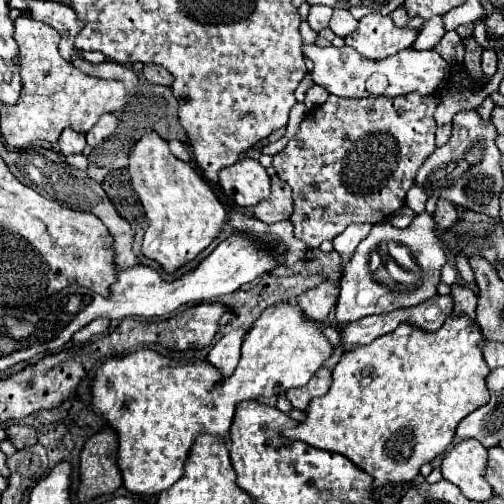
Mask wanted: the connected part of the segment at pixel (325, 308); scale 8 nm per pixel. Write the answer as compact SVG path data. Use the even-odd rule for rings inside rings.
M325 281L325 283L301 293L297 297L297 303L309 319L327 323L327 315L329 315L331 307L337 303L337 297L339 297L339 287Z

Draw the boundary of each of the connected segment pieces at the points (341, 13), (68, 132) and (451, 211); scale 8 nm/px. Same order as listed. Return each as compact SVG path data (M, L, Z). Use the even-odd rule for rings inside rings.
M335 9L329 27L331 27L331 31L335 35L347 37L349 33L353 33L353 29L357 29L357 19L349 11L345 11L345 9Z
M63 129L61 137L59 137L59 149L63 155L73 155L73 153L83 153L85 149L85 135L81 131L73 131L73 129Z
M439 199L437 203L437 209L435 209L435 221L439 227L443 229L451 229L455 223L457 223L457 211L453 207L453 203L445 201L445 199Z

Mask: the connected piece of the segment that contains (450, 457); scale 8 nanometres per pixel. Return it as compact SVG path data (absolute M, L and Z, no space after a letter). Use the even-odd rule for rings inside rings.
M473 439L455 443L441 461L443 479L459 487L467 499L485 501L493 495L491 485L485 481L487 449Z

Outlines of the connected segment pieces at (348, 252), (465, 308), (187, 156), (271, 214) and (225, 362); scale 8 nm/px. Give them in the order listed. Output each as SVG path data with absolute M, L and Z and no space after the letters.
M349 225L349 229L345 229L339 237L335 237L333 247L341 257L341 273L345 269L345 265L349 263L349 259L353 257L357 245L369 235L369 229L373 229L371 225Z
M453 285L453 293L451 297L455 299L455 307L453 307L453 315L467 315L469 319L477 319L475 317L475 307L477 307L477 295L463 285Z
M169 141L169 151L177 157L177 159L181 159L181 161L191 161L191 153L189 153L189 149L187 149L187 145L185 143L181 143L181 141Z
M277 175L271 177L271 195L269 199L261 201L253 207L253 217L257 217L263 223L277 223L291 217L293 211L293 199L291 189L285 181L281 181Z
M235 329L227 335L223 335L211 349L207 361L219 369L219 373L223 377L229 377L237 363L239 363L239 357L241 357L241 343L243 343L243 337L245 337L245 329Z

